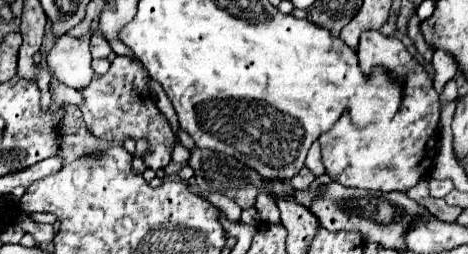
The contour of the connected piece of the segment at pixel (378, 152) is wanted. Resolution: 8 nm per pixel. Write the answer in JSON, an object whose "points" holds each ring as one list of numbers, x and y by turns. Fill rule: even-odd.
{"points":[[378,30,364,32,360,36,356,54,364,72,370,72,374,64,380,64,390,68,398,76,406,76,408,80,400,110,396,112,388,128,360,130,344,114,330,132,324,132,318,138,322,146,322,162,326,166,326,174,332,176,342,186,382,190,382,192,392,192,392,190,406,192,420,180,420,176,428,174,432,168,434,150,438,142,438,120,440,120,438,92,434,90,426,70,408,54,406,46,398,38,382,36],[422,160,424,168,418,168]]}

